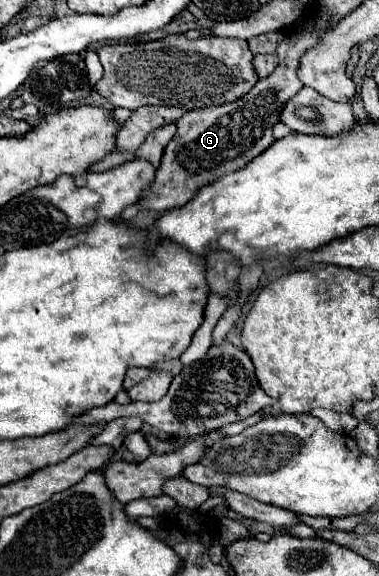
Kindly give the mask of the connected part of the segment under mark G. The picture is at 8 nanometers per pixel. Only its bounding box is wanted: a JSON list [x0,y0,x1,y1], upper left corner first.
[138,31,322,213]

